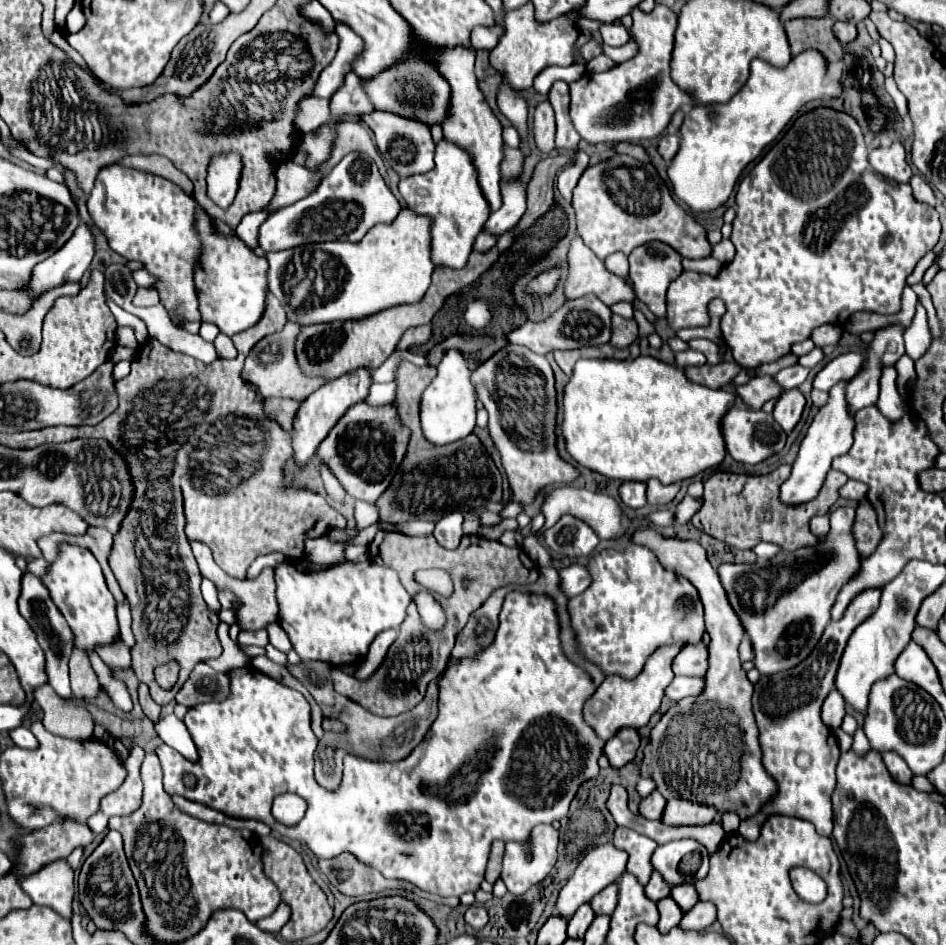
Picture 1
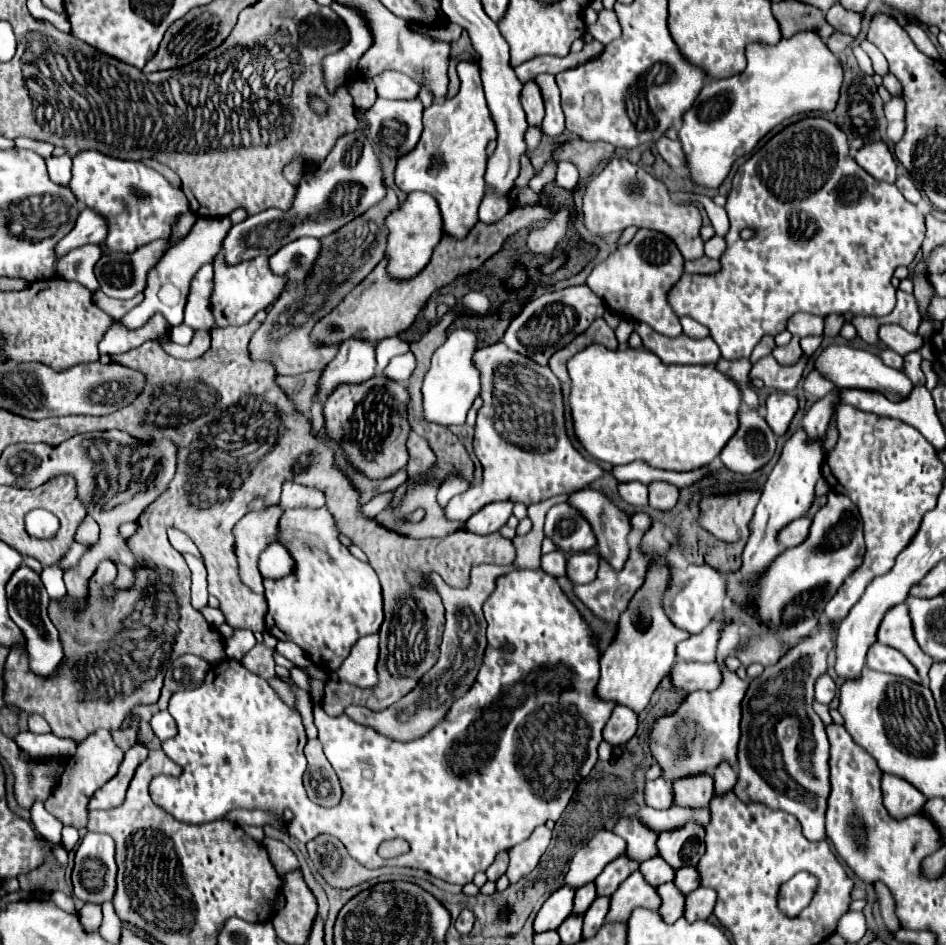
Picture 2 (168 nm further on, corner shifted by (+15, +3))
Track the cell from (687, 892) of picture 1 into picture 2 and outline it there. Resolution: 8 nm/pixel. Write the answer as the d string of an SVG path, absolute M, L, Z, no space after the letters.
M684 866L676 872L676 886L684 892L690 894L700 886L700 874L696 874L696 866Z

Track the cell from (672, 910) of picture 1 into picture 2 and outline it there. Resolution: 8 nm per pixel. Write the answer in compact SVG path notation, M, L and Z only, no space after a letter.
M666 882L664 886L658 886L658 894L662 898L662 906L660 906L660 914L662 918L672 924L678 918L684 916L684 902L686 896L680 894L680 890L676 890L674 882Z

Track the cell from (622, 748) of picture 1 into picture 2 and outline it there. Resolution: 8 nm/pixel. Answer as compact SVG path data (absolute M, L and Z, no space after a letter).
M616 706L606 728L604 728L604 740L608 740L614 746L626 744L638 730L638 714L628 706Z

